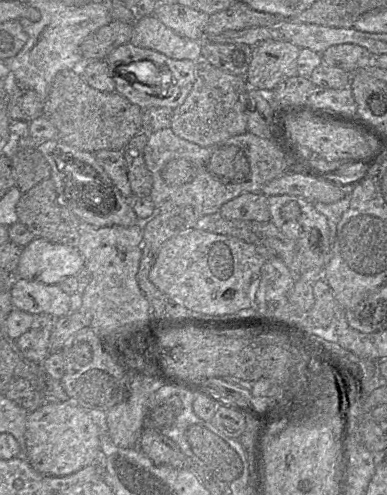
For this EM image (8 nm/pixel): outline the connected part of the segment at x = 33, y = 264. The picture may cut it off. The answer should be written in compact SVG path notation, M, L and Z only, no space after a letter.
M35 238L22 247L15 277L42 284L59 284L84 268L84 258L76 245L58 244Z

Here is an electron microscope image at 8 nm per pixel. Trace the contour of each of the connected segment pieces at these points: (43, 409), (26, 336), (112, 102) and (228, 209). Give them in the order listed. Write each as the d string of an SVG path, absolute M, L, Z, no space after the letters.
M72 400L44 402L37 410L28 412L25 444L32 467L47 476L69 476L101 458L99 426L88 410Z
M39 314L32 327L15 340L23 356L35 363L42 363L49 353L49 338L58 318Z
M62 70L54 78L45 100L44 116L58 130L58 140L71 147L96 153L100 150L123 150L142 130L142 109L115 92L101 92L89 86L81 70Z
M243 193L225 203L218 215L229 220L269 222L268 197L262 193Z

